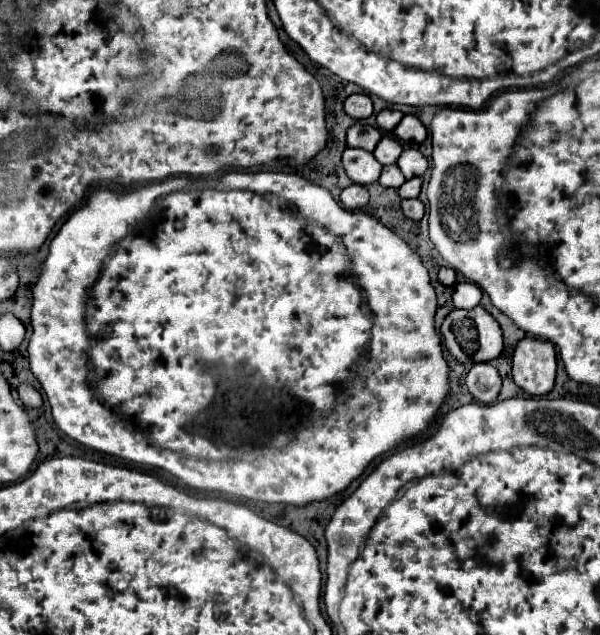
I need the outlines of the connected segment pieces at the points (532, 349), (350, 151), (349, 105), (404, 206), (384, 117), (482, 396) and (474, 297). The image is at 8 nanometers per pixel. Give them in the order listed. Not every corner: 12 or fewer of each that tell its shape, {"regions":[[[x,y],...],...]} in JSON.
{"regions":[[[525,338],[513,354],[513,380],[531,394],[555,386],[551,342]],[[345,148],[343,168],[355,184],[377,182],[383,166],[367,150]],[[351,94],[345,112],[355,120],[373,114],[373,102],[367,94]],[[401,200],[407,218],[419,222],[423,218],[421,200]],[[381,110],[377,126],[391,132],[403,114],[399,110]],[[475,364],[467,388],[481,404],[493,404],[501,376],[491,364]],[[455,284],[455,308],[473,310],[481,300],[479,286]]]}

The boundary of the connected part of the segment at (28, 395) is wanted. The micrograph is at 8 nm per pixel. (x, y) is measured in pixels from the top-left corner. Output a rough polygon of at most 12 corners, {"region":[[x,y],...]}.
{"region":[[21,384],[17,388],[25,406],[39,408],[41,394],[33,386]]}

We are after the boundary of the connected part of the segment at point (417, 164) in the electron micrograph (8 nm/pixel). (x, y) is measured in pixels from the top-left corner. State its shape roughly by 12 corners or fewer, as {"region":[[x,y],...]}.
{"region":[[405,148],[397,160],[403,176],[423,176],[427,160],[417,148]]}

